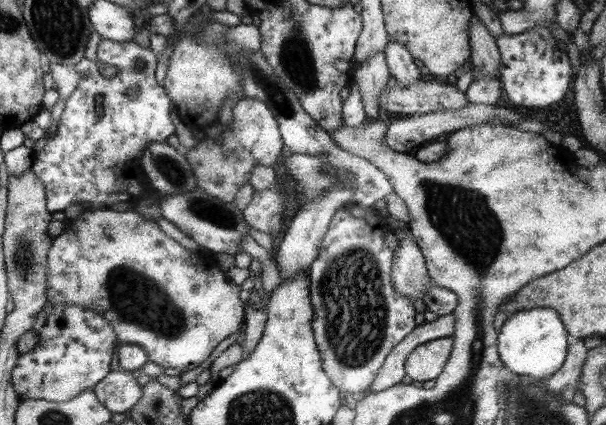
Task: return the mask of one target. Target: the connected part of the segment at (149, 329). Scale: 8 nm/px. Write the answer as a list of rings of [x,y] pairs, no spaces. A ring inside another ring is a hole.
[[[109,207],[94,208],[84,211],[77,218],[67,219],[65,229],[53,239],[53,245],[47,254],[48,278],[47,278],[47,303],[48,304],[69,304],[78,305],[102,315],[114,329],[118,343],[134,343],[141,346],[148,355],[148,361],[166,368],[175,368],[176,371],[184,372],[192,370],[206,362],[212,354],[212,350],[231,334],[238,333],[238,329],[243,326],[245,308],[247,303],[240,300],[241,288],[230,281],[225,272],[217,263],[208,264],[204,262],[202,256],[182,247],[176,240],[168,237],[158,226],[156,219],[147,219],[136,211],[114,211]]]

